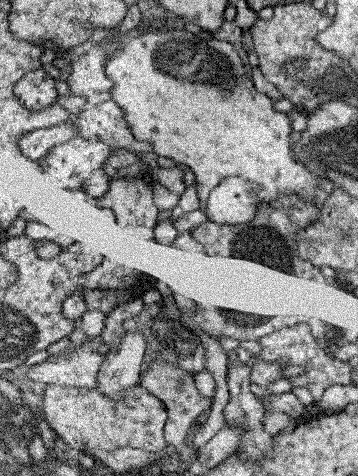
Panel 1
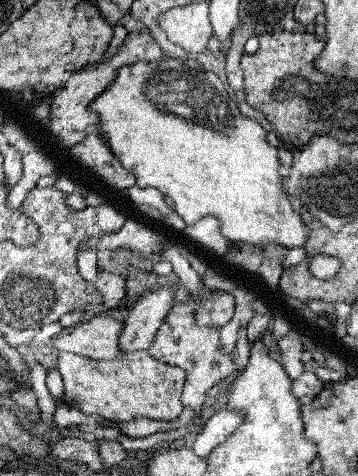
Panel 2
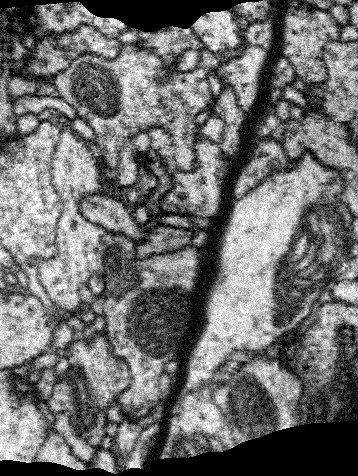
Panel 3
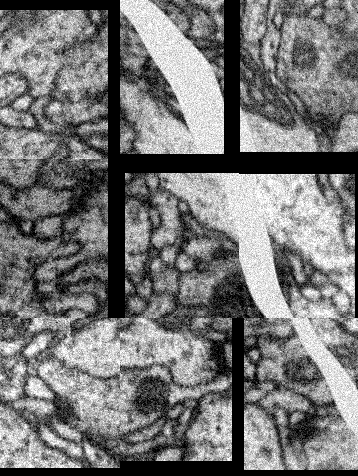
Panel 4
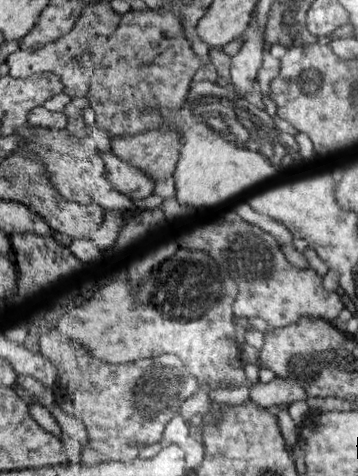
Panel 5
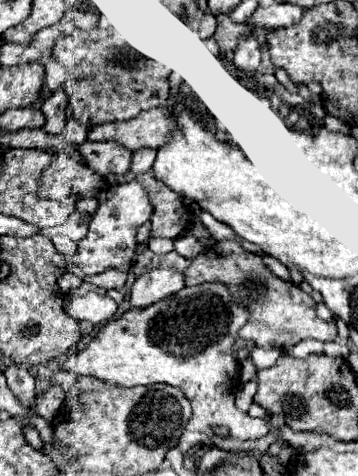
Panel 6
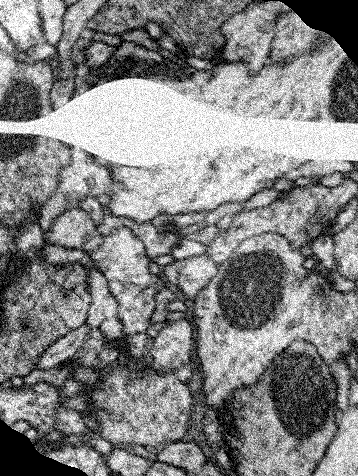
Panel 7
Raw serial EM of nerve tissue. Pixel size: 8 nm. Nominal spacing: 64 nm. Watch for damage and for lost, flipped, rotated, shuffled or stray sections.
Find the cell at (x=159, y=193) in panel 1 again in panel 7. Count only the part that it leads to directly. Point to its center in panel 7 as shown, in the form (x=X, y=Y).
(x=161, y=239)

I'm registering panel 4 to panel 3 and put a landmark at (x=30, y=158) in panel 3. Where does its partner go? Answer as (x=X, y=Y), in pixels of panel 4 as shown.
(x=73, y=391)

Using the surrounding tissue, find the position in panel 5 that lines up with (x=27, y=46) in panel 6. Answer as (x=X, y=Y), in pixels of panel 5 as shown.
(x=40, y=60)

